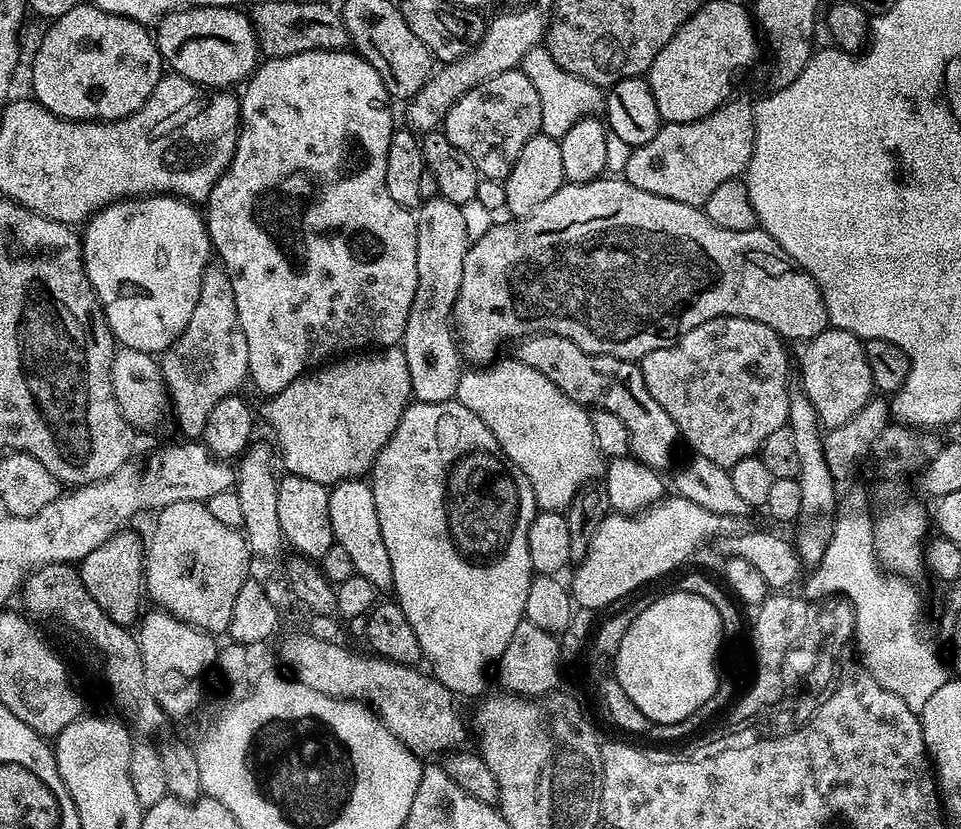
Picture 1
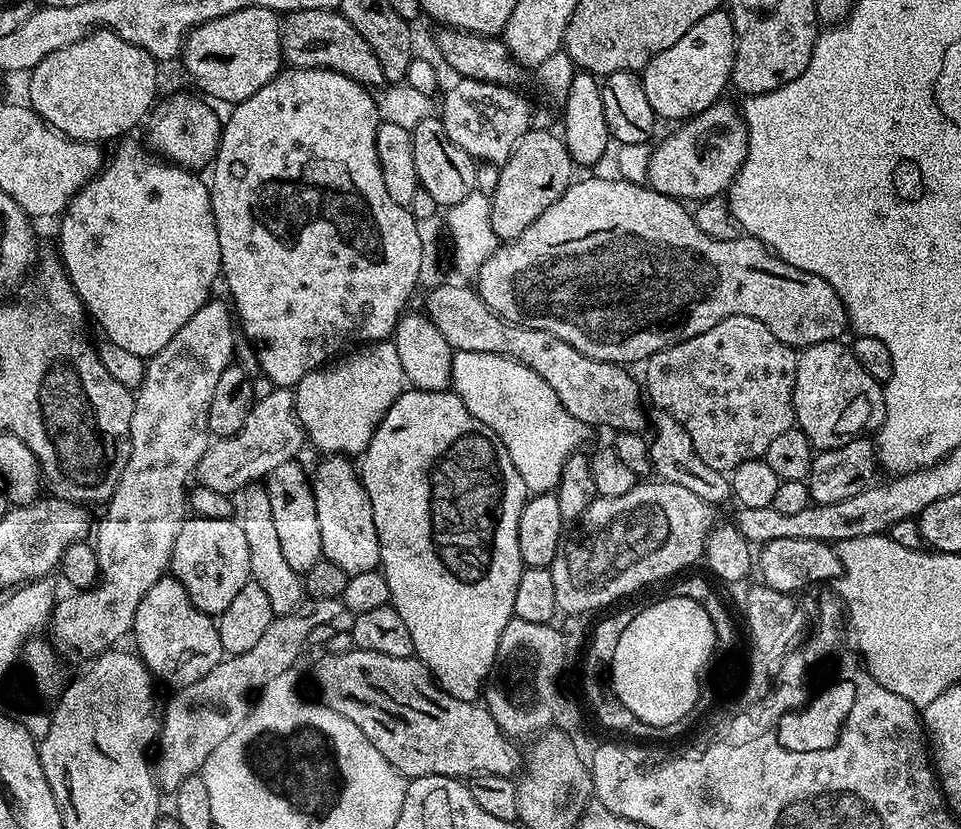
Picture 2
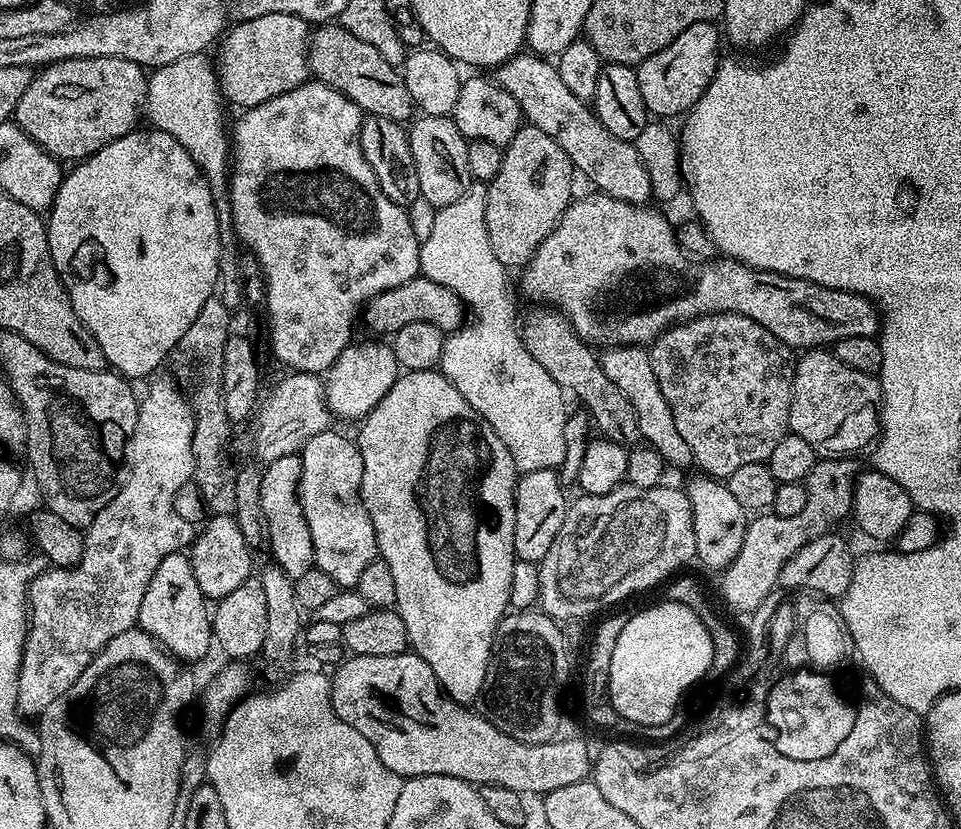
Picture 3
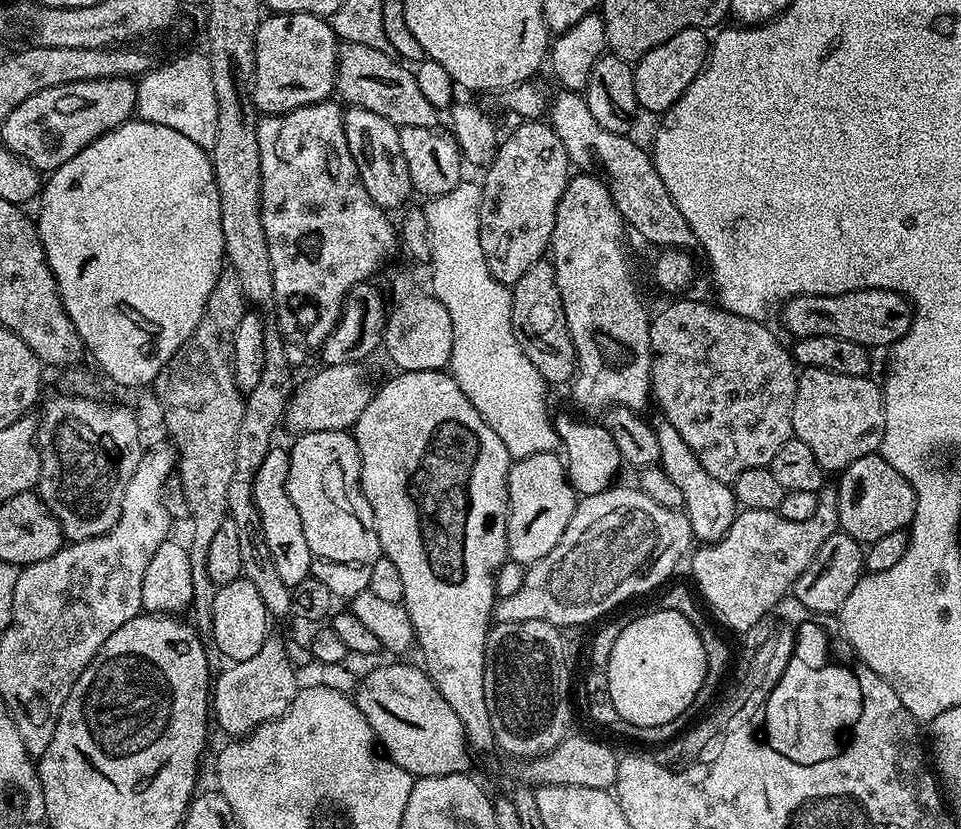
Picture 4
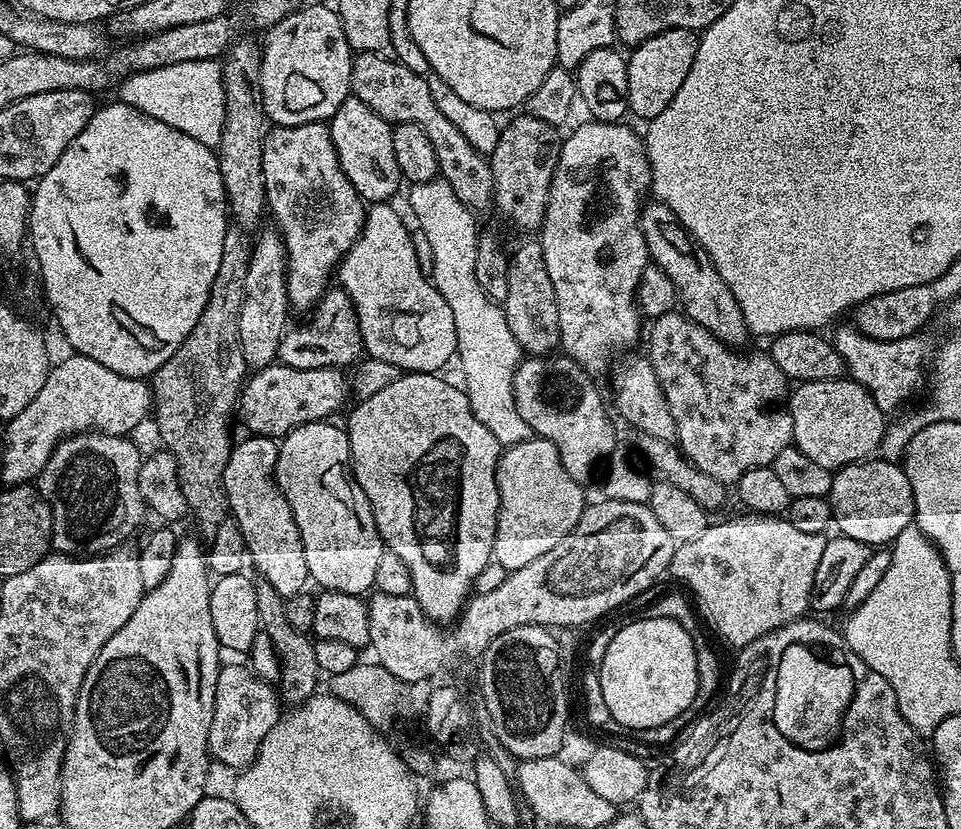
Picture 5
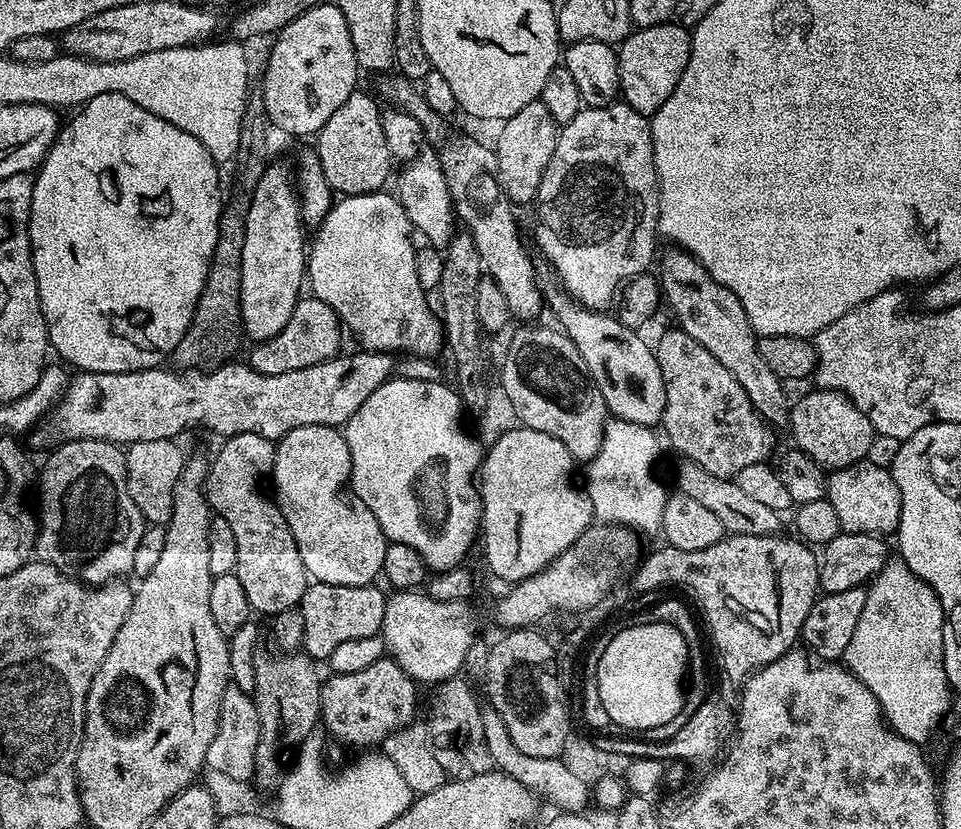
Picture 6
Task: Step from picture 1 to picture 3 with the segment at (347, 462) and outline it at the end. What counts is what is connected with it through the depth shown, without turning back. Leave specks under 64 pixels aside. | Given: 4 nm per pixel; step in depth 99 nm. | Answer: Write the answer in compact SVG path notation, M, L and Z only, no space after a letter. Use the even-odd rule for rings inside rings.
M368 338L365 344L353 342L346 350L338 354L338 358L330 365L323 381L324 398L333 417L341 416L344 420L356 420L368 415L382 398L394 386L396 377L401 375L400 363L396 360L396 352L391 343L380 338Z

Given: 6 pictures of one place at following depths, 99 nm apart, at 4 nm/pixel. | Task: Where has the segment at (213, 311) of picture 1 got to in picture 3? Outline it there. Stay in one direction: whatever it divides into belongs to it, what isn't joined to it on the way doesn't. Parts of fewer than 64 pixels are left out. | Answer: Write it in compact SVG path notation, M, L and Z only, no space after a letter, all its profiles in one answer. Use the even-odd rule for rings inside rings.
M175 379L155 380L151 381L153 384L149 386L148 393L142 396L142 399L139 401L140 413L138 414L138 422L134 426L134 434L132 435L130 445L130 463L128 465L128 474L124 478L124 484L118 490L116 497L100 511L98 518L84 532L84 553L82 558L76 563L74 568L57 568L52 566L47 570L41 571L39 576L33 578L32 585L28 588L28 637L24 640L24 653L22 654L20 677L18 678L18 702L16 703L17 708L20 709L25 717L33 718L32 716L36 716L39 712L44 711L44 713L47 713L61 696L67 694L70 686L74 686L74 682L78 682L82 670L86 670L86 666L93 660L96 653L101 652L106 647L110 642L110 638L118 638L118 634L137 627L138 610L142 610L142 598L146 594L146 586L150 586L150 578L154 578L162 558L166 558L175 552L184 552L194 539L193 525L188 524L186 518L179 516L178 510L174 510L174 494L178 494L178 489L186 486L193 479L196 471L196 451L192 445L194 442L194 414L192 413L189 397L181 391Z

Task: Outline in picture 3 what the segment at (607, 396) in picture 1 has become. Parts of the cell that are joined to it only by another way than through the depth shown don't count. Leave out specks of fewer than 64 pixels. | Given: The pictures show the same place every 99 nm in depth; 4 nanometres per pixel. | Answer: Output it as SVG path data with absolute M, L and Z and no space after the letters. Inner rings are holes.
M417 274L410 282L402 282L402 286L394 286L394 290L386 290L364 305L362 324L369 328L369 333L380 338L391 337L402 326L411 324L428 324L439 332L451 334L459 330L466 320L466 309L461 304L458 294L446 286L438 286L430 278Z

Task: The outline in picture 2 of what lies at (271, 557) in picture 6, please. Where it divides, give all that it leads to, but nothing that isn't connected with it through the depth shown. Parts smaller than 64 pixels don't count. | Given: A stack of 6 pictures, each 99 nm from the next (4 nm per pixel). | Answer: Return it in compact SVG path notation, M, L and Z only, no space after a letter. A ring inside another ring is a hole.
M295 459L282 463L266 477L266 487L270 494L270 511L274 514L274 526L278 542L282 545L282 555L290 570L306 573L314 562L322 559L322 526L318 526L318 506L314 506L312 481L309 473L304 473L302 465Z

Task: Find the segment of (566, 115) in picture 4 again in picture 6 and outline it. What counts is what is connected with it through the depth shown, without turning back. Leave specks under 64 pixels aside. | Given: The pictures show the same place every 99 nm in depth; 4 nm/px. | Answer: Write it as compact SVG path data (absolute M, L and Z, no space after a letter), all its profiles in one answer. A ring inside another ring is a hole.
M692 257L684 260L664 260L660 264L658 279L660 291L665 305L672 307L676 315L675 323L694 342L706 346L734 378L746 390L750 402L756 407L761 416L767 418L773 425L787 425L790 420L790 399L784 393L785 385L766 366L762 354L758 354L758 334L750 326L750 318L746 318L746 310L742 310L742 302L726 286L717 282L702 265Z

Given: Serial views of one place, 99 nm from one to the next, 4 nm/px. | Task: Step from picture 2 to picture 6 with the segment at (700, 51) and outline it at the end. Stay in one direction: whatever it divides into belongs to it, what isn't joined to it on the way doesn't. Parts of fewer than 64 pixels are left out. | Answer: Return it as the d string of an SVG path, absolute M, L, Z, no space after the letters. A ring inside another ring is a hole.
M659 24L629 32L618 45L618 78L620 79L620 96L623 103L638 110L638 114L651 117L674 94L678 78L690 62L692 33L683 24Z

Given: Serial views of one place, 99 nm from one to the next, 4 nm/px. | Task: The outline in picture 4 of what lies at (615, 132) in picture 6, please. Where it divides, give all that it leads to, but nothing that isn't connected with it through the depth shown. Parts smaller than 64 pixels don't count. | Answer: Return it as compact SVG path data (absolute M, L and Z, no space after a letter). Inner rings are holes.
M596 174L573 175L556 211L550 259L552 269L556 272L556 285L562 298L568 333L574 342L576 375L571 388L576 395L577 406L584 412L594 411L596 404L603 400L636 406L640 400L640 391L646 388L645 374L652 371L652 347L648 333L650 312L644 309L644 300L632 277L632 264L624 249L624 232L626 233L624 219L614 206L614 198L607 183Z

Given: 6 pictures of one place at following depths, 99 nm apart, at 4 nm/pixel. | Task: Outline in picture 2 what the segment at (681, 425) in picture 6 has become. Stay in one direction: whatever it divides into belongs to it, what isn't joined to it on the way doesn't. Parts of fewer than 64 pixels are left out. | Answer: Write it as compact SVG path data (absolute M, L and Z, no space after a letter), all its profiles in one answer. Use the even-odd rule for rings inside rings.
M731 316L718 322L718 326L710 326L706 334L698 334L648 357L643 365L642 384L647 399L657 400L660 403L657 405L669 412L683 426L686 434L690 434L690 442L694 442L698 458L702 458L706 466L730 474L742 462L763 458L774 438L794 427L796 415L792 395L797 355L797 349L774 338L762 322L745 316Z

